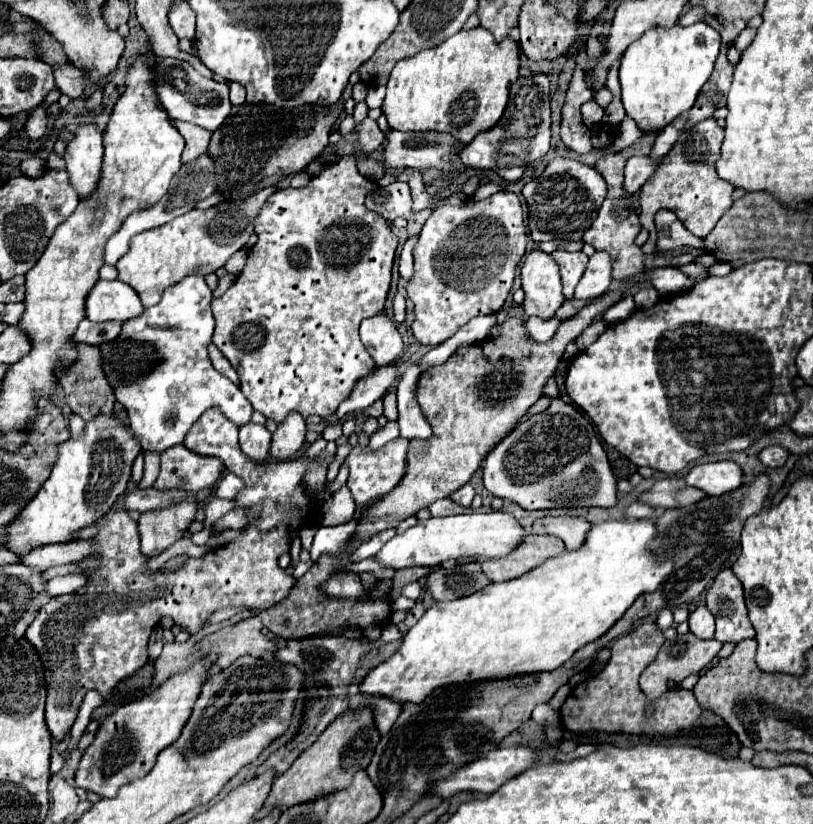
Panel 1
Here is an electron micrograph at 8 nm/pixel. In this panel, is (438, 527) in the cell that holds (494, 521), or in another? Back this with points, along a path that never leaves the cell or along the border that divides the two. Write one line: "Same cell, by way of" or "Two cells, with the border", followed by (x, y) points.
Same cell, by way of (466, 525)

